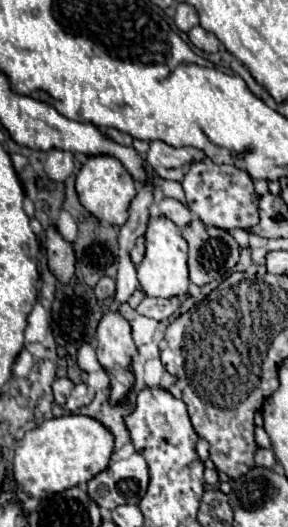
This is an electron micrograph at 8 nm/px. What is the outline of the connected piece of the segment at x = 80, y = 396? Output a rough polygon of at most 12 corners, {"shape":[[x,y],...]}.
{"shape":[[82,382],[74,386],[64,408],[78,412],[94,396],[92,388]]}

